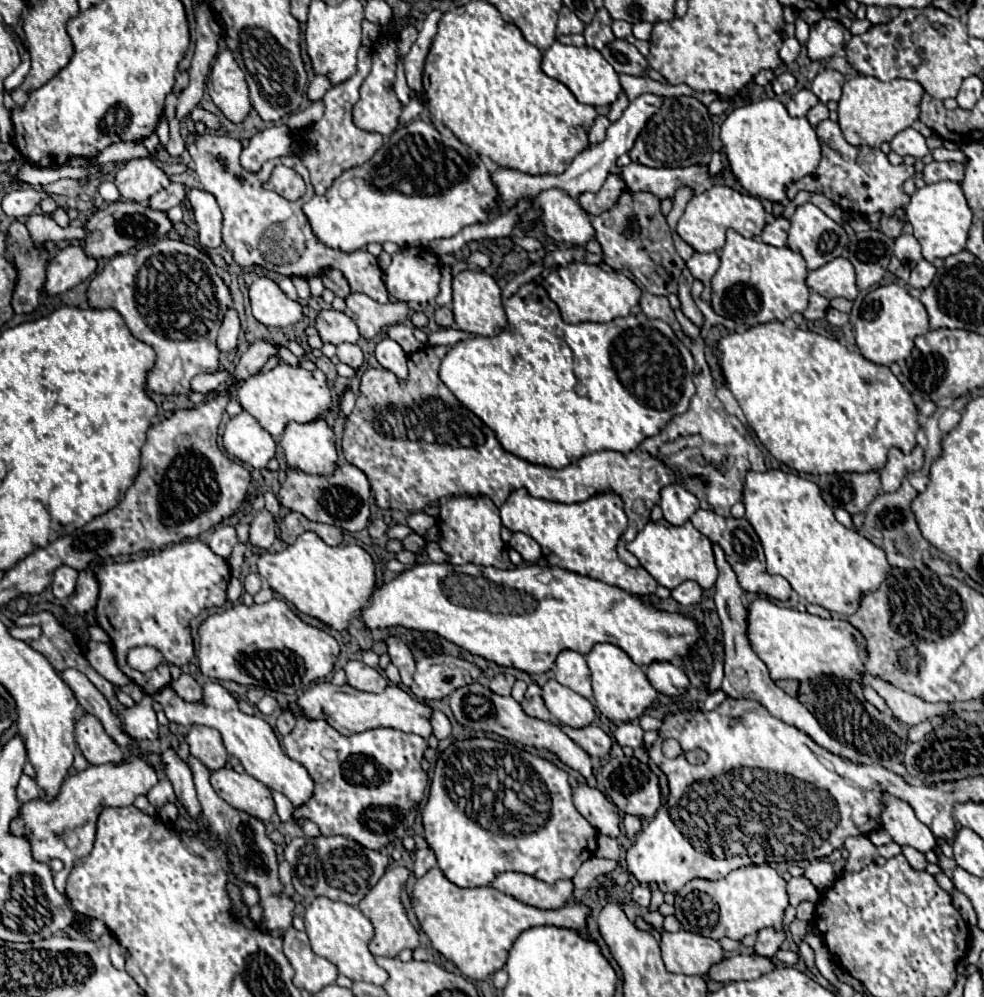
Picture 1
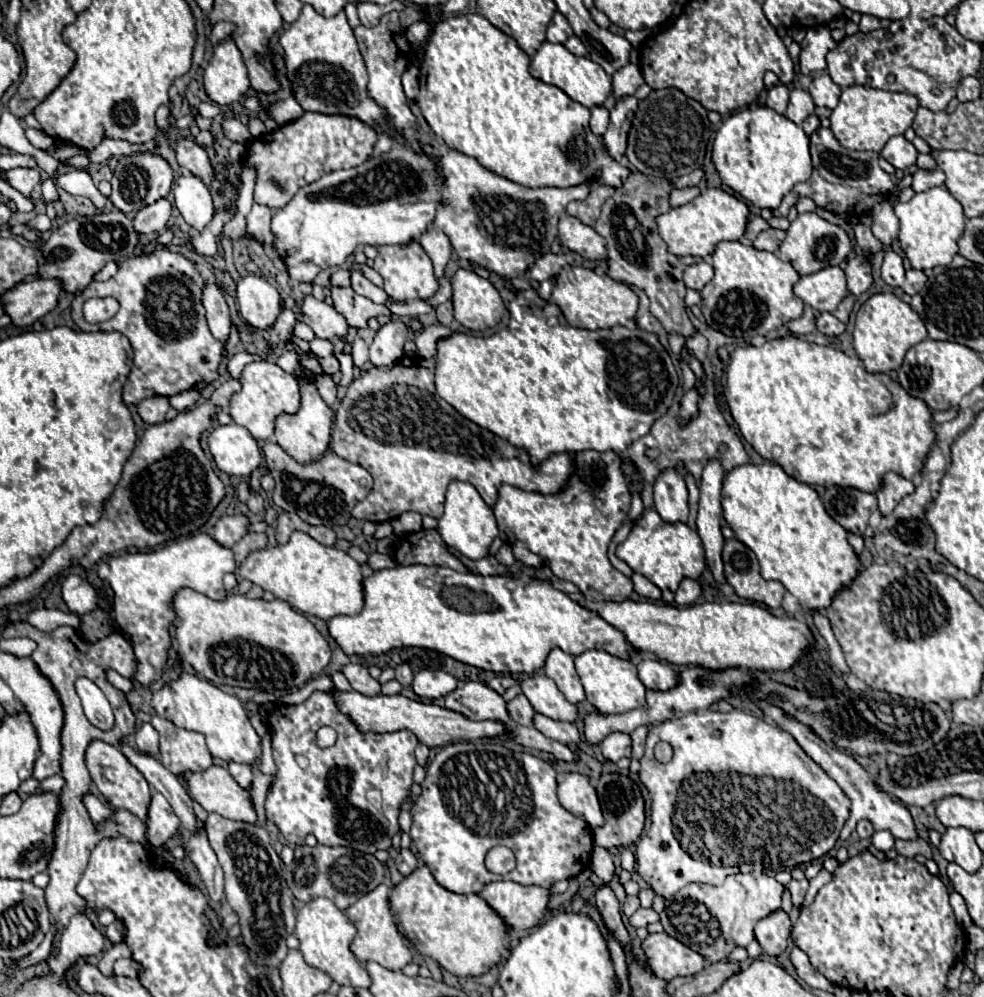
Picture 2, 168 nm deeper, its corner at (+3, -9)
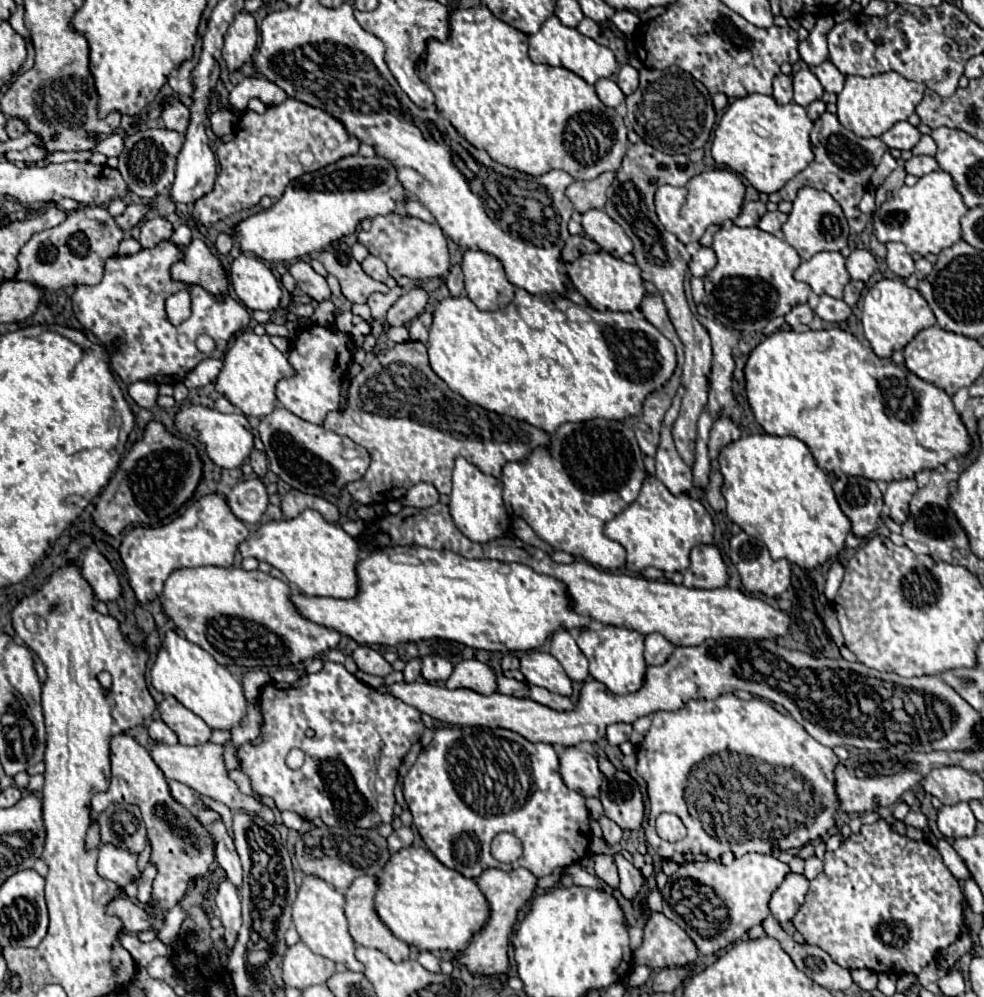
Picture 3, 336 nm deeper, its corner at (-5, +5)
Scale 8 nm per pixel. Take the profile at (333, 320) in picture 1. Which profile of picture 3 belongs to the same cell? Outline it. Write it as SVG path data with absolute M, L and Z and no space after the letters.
M299 260L295 264L291 264L289 268L291 276L297 280L297 288L311 296L315 302L325 302L325 300L333 300L333 294L329 290L329 284L325 282L323 276L319 276L307 262Z

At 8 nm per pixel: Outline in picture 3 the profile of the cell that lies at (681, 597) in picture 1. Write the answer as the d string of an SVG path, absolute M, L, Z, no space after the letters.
M695 546L691 550L691 566L683 574L687 588L721 588L727 580L727 568L715 546Z

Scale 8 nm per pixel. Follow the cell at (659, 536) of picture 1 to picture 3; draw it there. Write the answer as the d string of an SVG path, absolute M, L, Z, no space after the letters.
M647 476L637 500L605 524L605 534L627 550L627 570L643 572L647 566L665 572L683 572L689 552L699 544L713 544L713 520L699 500L687 494L673 496L655 476Z

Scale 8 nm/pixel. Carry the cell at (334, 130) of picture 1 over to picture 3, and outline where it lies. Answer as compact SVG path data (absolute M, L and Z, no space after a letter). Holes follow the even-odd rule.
M287 98L279 106L269 106L265 114L245 110L237 122L235 138L229 142L219 142L217 146L215 154L220 172L215 188L193 204L193 214L203 224L217 224L225 216L249 210L257 206L263 196L281 198L291 180L333 164L345 156L357 154L361 142L359 138L351 138L343 122L331 118L325 110L307 106L295 98ZM301 152L311 152L313 164L305 166L299 158Z

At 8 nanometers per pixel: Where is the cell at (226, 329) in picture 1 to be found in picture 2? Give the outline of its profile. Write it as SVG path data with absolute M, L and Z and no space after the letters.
M205 282L203 288L203 306L205 306L205 316L207 316L207 324L209 330L213 332L215 338L219 340L229 340L231 334L231 314L229 314L229 306L225 300L225 286L215 282Z

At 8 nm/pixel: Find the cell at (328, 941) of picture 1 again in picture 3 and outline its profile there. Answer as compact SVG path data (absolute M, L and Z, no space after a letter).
M307 876L293 904L293 924L301 940L315 954L321 954L333 962L343 962L347 970L363 972L363 964L355 958L355 942L347 930L347 918L345 918L343 906L345 906L345 896L339 890L335 890L331 884L327 884L321 878Z

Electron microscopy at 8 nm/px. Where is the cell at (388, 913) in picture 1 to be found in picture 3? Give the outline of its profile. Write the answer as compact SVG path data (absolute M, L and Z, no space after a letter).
M359 876L351 888L345 890L345 916L349 920L349 934L357 946L377 948L387 954L393 962L403 962L409 958L409 944L399 940L379 918L375 910L375 892L379 890L379 880L375 876Z

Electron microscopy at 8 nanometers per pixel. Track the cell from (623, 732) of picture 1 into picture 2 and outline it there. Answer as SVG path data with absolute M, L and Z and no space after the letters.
M615 732L615 734L607 736L601 742L601 752L611 762L617 762L617 760L621 760L625 756L631 756L631 736L621 734L621 732Z

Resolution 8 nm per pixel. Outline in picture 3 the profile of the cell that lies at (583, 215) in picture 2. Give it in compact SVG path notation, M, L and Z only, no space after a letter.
M605 172L601 176L597 176L595 180L579 180L579 182L573 182L569 188L567 188L567 196L569 200L573 202L575 210L577 212L587 212L591 208L597 208L597 210L603 210L605 208L605 192L607 188L611 186L611 182L615 180L615 174L613 172Z

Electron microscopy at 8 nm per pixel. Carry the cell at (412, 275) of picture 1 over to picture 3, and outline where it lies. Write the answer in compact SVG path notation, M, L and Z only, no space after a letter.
M401 214L379 216L373 220L369 232L363 230L359 232L359 242L369 250L369 254L381 258L387 264L389 274L393 278L409 276L417 280L429 280L429 278L445 276L451 268L443 230L435 224L427 224L413 216L401 216Z

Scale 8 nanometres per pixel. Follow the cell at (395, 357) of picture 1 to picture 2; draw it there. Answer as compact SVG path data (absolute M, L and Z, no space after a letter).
M389 320L381 324L381 328L375 334L375 340L369 348L369 360L375 366L391 366L395 360L403 358L403 344L407 336L411 334L409 326L401 320Z

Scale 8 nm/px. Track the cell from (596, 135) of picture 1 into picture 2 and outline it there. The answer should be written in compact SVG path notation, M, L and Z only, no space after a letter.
M593 106L591 108L591 130L595 134L603 134L609 124L609 110L605 106Z

